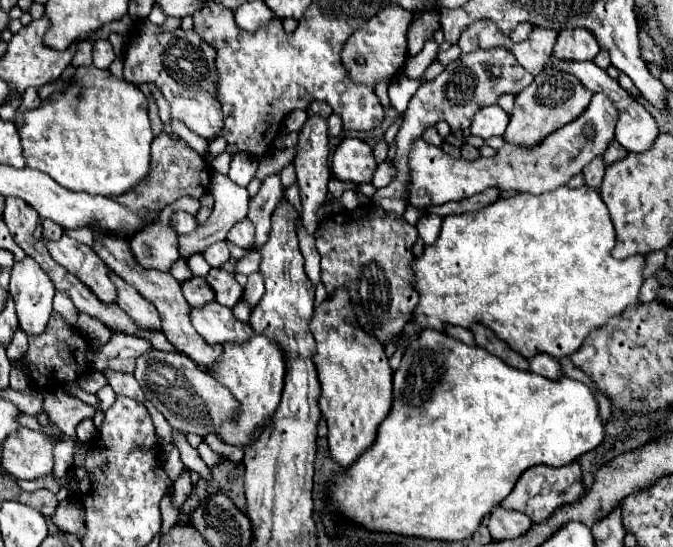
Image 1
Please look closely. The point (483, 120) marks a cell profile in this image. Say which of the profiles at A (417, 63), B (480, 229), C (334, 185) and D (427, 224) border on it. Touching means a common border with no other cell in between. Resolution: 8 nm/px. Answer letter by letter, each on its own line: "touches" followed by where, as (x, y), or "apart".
A: apart
B: apart
C: apart
D: apart

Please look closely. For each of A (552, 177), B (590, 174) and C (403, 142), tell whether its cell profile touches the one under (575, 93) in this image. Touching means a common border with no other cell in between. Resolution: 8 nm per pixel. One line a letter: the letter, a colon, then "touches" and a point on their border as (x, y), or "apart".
A: touches (552, 131)
B: apart
C: touches (526, 87)

